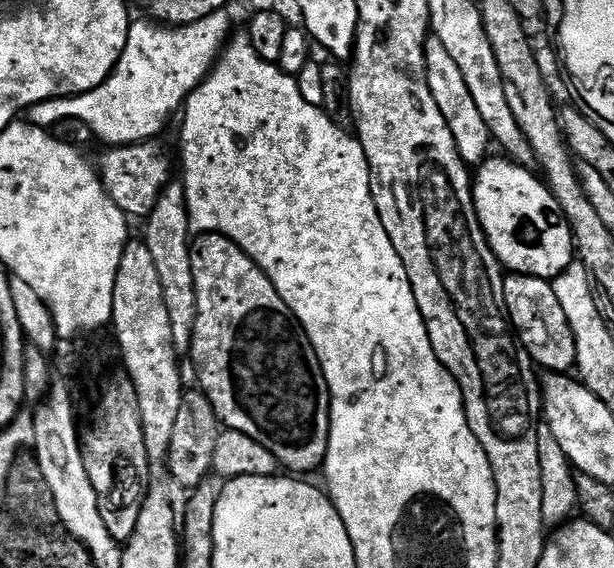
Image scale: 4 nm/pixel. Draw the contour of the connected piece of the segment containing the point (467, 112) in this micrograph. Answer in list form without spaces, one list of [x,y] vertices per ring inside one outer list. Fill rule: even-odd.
[[[433,36],[426,40],[426,71],[428,88],[432,88],[432,97],[436,99],[448,128],[452,128],[452,140],[456,140],[460,156],[466,161],[467,167],[477,167],[486,161],[492,150],[488,124],[484,124],[484,116],[480,116],[476,103],[472,101],[472,92],[468,92],[468,83],[464,81],[460,67],[452,61],[452,56],[444,49],[444,44],[440,44],[440,40]]]

